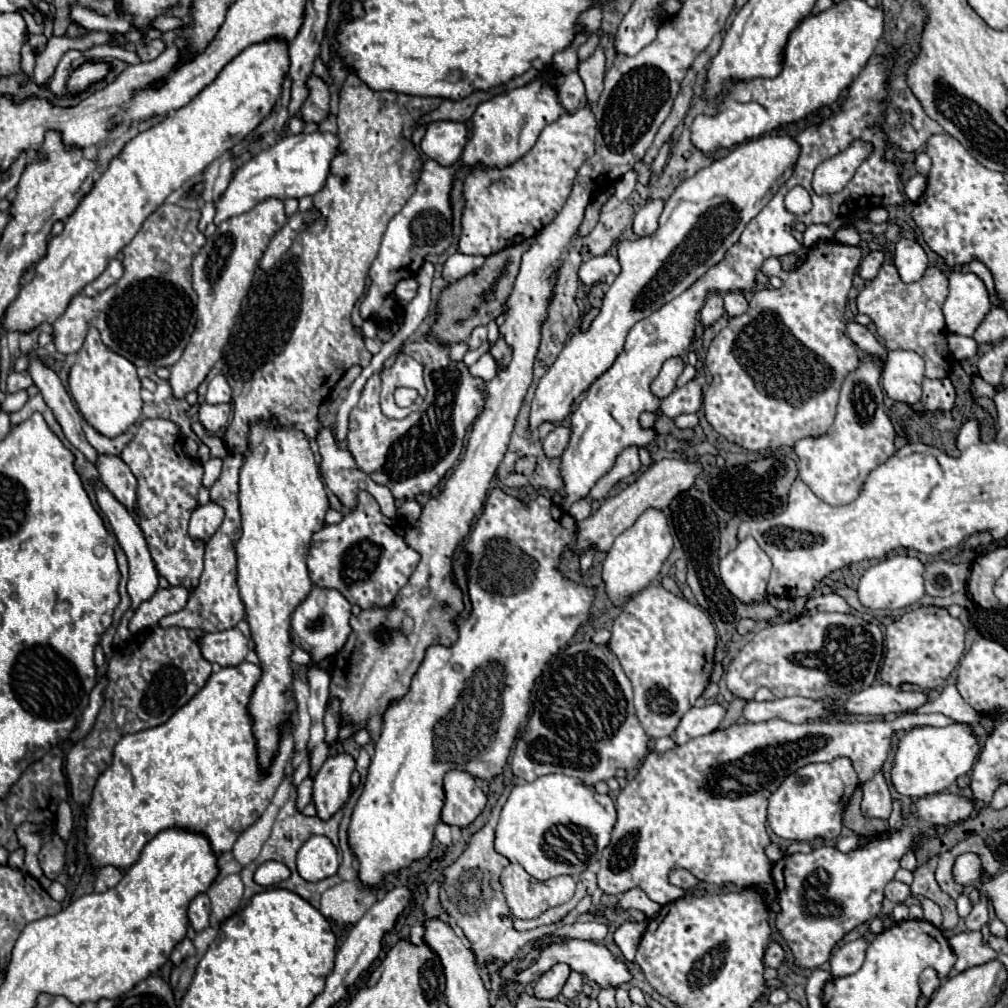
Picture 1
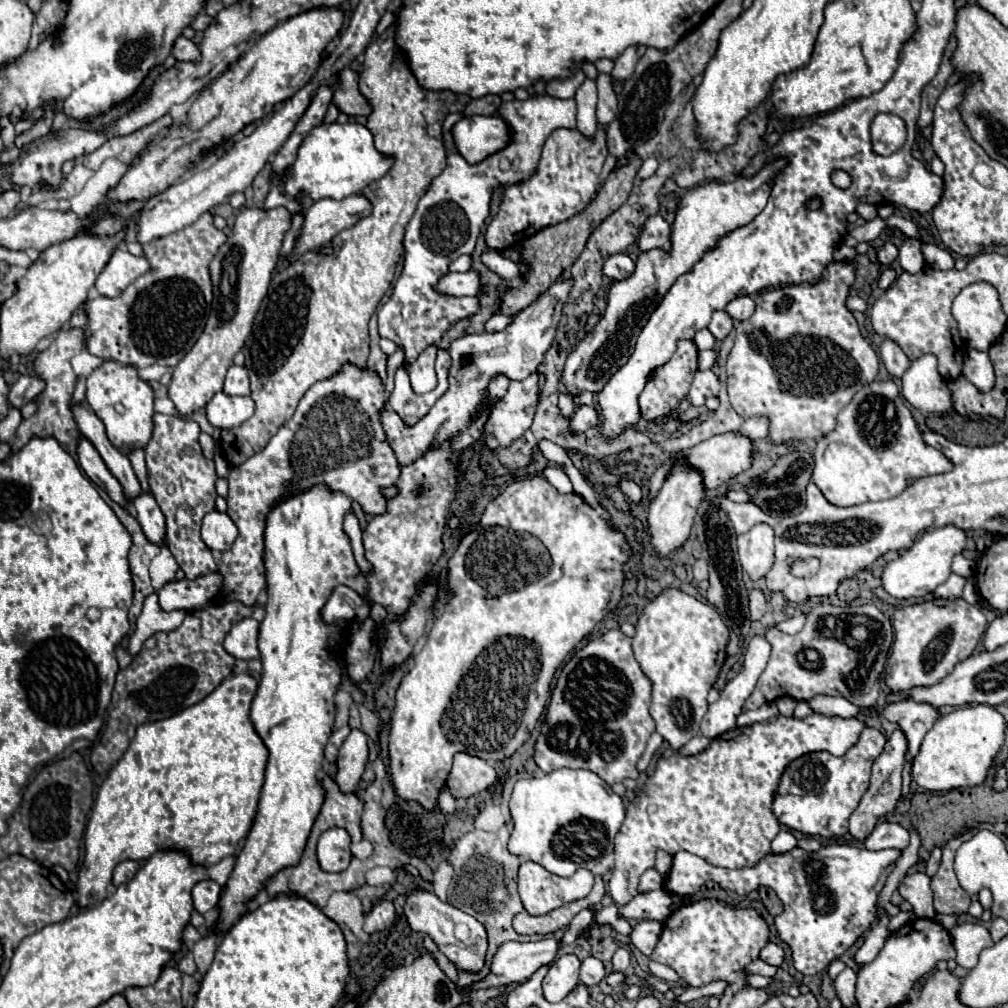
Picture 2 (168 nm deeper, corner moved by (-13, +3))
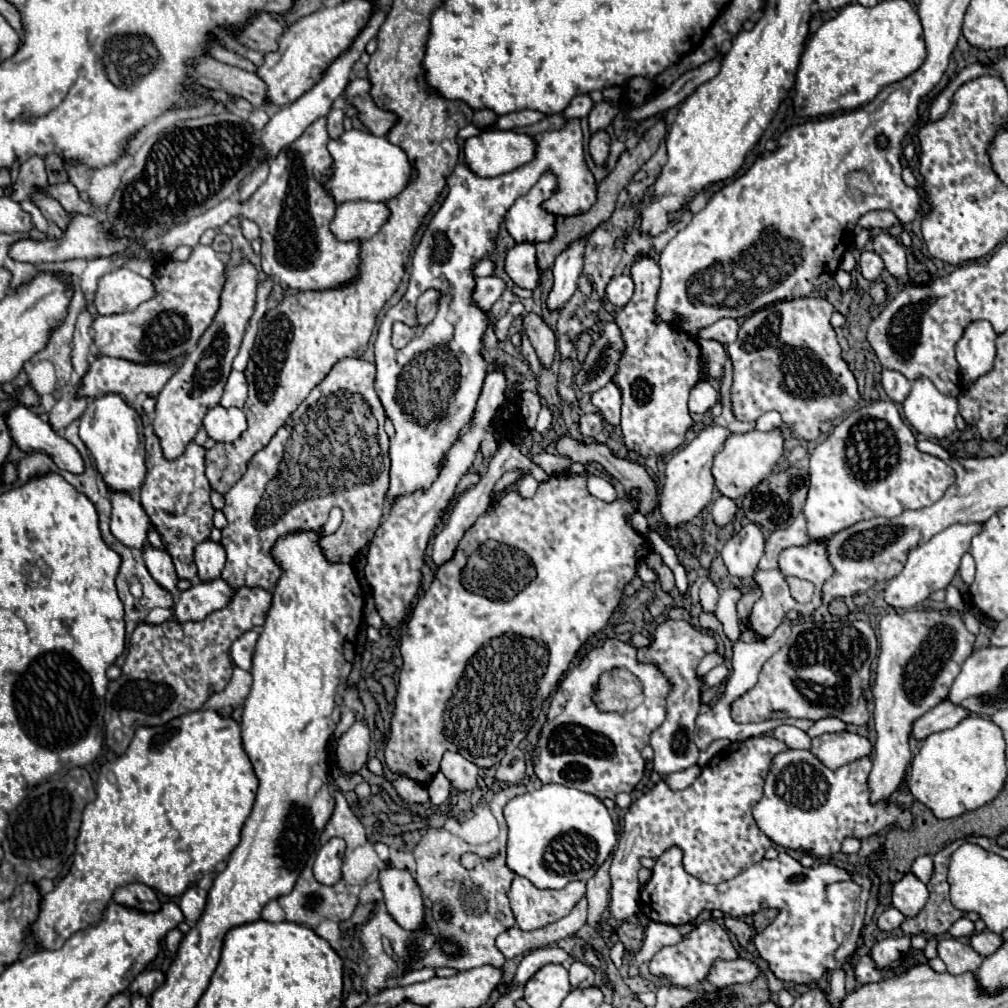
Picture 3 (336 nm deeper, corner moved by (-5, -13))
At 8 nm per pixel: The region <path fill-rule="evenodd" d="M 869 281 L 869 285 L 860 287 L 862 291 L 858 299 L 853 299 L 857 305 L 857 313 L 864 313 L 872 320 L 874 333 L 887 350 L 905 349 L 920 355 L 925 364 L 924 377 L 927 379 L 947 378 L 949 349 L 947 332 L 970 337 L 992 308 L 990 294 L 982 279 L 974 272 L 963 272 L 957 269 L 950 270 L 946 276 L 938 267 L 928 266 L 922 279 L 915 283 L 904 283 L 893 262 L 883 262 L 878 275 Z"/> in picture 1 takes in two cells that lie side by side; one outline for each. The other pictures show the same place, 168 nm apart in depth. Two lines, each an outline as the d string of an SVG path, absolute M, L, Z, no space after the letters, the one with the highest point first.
M883 262L878 275L869 281L869 285L860 287L862 291L853 302L857 313L864 313L872 320L874 333L883 346L887 350L905 349L920 355L925 364L925 378L947 378L949 347L943 304L949 292L948 277L938 267L928 266L922 279L904 283L893 262Z
M950 270L947 277L949 292L943 304L943 317L945 317L947 332L970 337L992 308L990 294L982 279L974 272Z

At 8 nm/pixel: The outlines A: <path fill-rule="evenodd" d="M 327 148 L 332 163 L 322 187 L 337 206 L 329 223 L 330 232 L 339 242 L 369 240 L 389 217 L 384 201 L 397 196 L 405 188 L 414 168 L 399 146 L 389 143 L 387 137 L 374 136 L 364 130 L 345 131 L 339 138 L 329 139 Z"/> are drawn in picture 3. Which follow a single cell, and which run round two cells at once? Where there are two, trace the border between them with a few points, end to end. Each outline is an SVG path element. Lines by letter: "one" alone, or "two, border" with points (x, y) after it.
A: two, border (383, 202), (359, 199), (346, 201), (337, 207)

